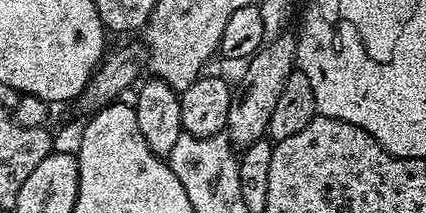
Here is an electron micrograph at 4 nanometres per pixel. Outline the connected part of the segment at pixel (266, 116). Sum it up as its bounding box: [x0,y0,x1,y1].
[224,32,298,148]

